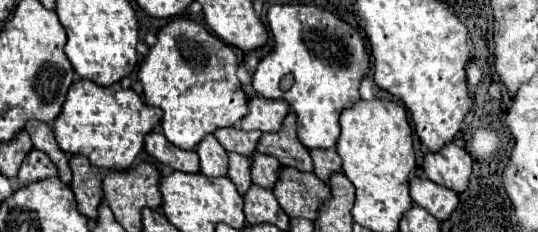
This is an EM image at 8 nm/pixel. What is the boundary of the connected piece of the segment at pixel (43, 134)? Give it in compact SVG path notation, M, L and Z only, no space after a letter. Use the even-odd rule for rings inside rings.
M30 120L30 122L26 122L26 128L24 128L24 130L30 134L34 148L46 152L46 154L50 156L50 160L58 166L62 182L70 184L72 172L70 172L70 168L68 168L68 156L66 156L66 154L60 150L60 146L54 142L54 134L52 134L50 126L48 126L46 122L40 122L40 120Z

